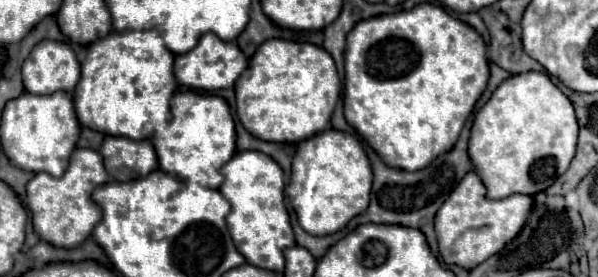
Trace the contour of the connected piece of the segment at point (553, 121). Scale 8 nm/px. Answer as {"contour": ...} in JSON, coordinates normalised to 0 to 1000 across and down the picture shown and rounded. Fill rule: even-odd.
{"contour":[[[881,256],[848,278],[821,343],[821,357],[798,401],[784,495],[784,567],[794,596],[794,617],[801,625],[801,639],[814,675],[814,711],[841,718],[858,697],[895,704],[921,675],[928,646],[948,617],[962,560],[965,473],[968,458],[958,379],[911,264]]]}

